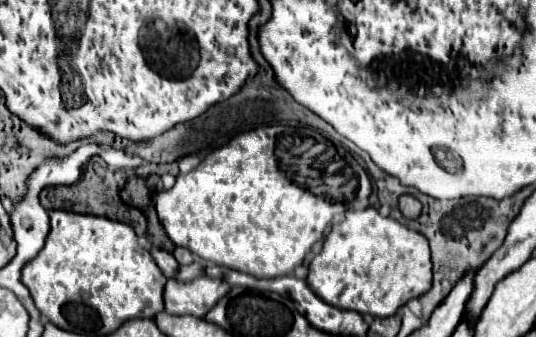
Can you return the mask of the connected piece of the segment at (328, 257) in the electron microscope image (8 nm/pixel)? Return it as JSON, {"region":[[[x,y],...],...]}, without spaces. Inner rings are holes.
{"region":[[[374,207],[348,211],[344,221],[332,225],[322,253],[310,261],[306,281],[330,305],[372,317],[390,317],[406,301],[432,287],[430,247],[424,235],[382,217]]]}

